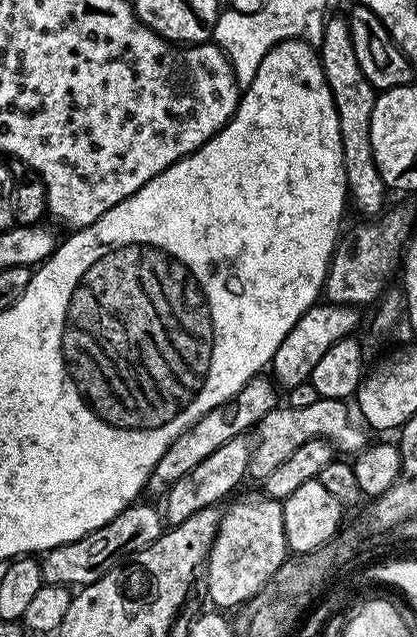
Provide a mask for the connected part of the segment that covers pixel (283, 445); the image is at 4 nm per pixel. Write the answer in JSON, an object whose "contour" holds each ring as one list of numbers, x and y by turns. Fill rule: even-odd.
{"contour":[[318,398,315,402,311,402,311,406,299,406,298,408,278,406,273,408,271,414,264,416,260,422,259,433,261,432,261,437,258,438,257,444,255,440,252,445,249,454,248,475,254,476,257,482,264,482,267,474,271,474,271,470,275,470,281,463,287,462,287,458,291,458,291,454,295,454,295,450,299,450,299,446,303,446,303,442,311,442,312,440,331,441,334,449,341,454,360,452,367,443,366,429,357,420,358,425,349,417,349,412,345,407,347,404,344,400]]}

